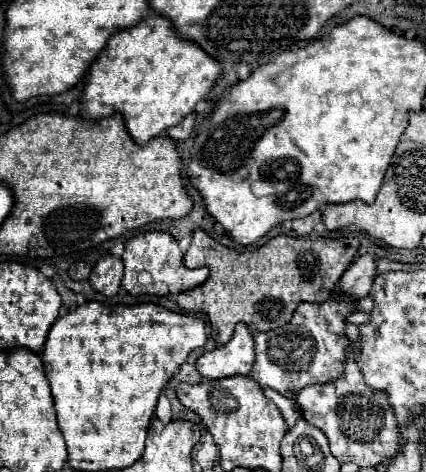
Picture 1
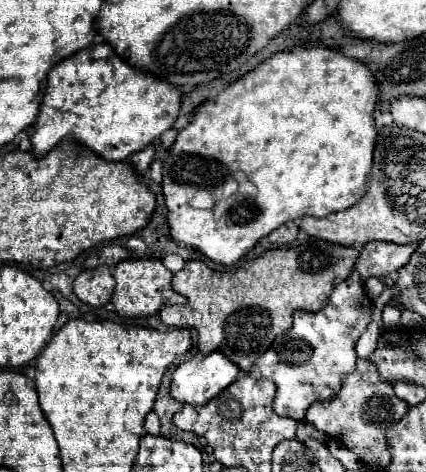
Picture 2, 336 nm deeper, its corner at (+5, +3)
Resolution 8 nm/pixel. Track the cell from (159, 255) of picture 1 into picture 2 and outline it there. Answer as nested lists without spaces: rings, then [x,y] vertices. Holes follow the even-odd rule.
[[[129,258],[129,260],[121,260],[115,270],[113,276],[117,280],[115,292],[113,292],[113,306],[121,316],[131,316],[131,318],[139,318],[139,316],[153,316],[161,310],[161,306],[165,304],[187,304],[187,298],[183,298],[179,292],[175,292],[171,288],[171,278],[173,274],[163,266],[163,262],[159,258]]]

